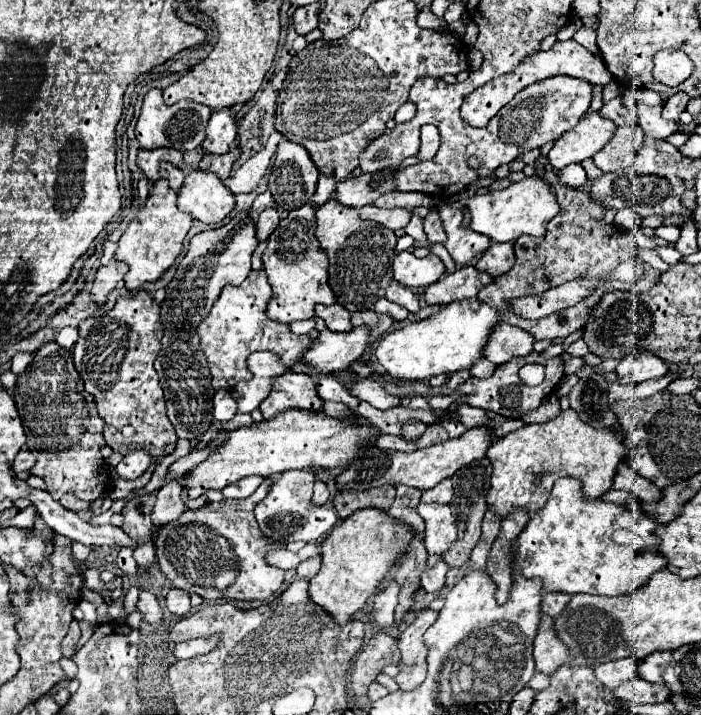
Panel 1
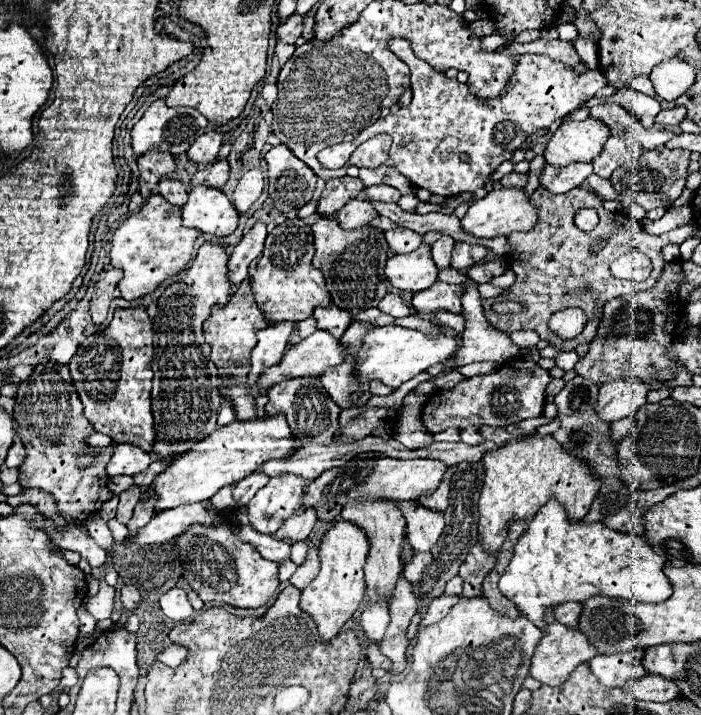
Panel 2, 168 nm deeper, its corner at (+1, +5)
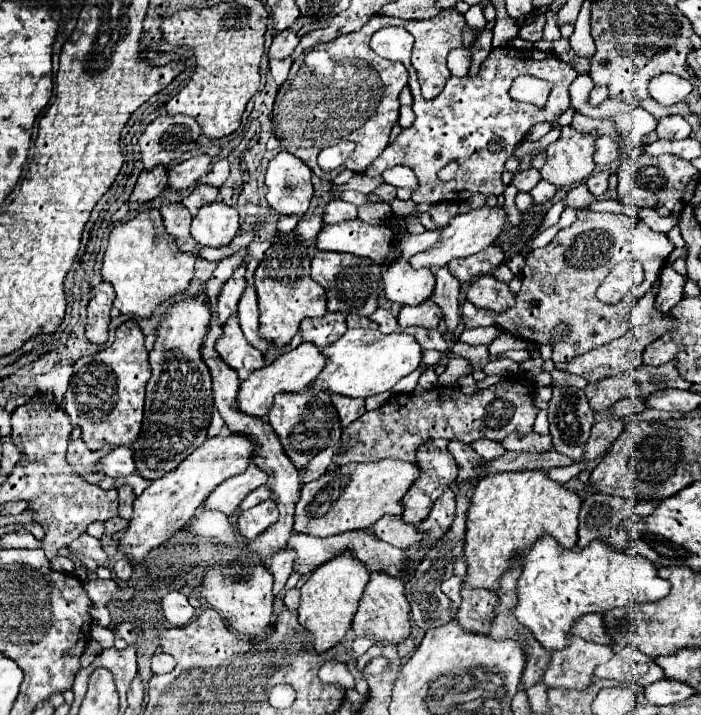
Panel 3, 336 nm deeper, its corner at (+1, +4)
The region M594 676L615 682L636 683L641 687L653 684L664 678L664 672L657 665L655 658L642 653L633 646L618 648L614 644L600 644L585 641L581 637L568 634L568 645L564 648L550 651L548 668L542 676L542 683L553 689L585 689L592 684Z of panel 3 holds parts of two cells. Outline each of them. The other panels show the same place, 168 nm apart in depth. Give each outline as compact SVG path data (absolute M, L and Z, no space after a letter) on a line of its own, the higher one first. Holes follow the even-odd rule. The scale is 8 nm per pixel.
M568 634L567 646L550 651L542 683L553 689L588 688L592 684L594 669L609 661L614 653L614 644L592 643Z
M633 646L618 648L609 661L597 665L594 676L615 682L636 683L641 687L653 684L664 678L664 672L657 665L655 658L642 653Z

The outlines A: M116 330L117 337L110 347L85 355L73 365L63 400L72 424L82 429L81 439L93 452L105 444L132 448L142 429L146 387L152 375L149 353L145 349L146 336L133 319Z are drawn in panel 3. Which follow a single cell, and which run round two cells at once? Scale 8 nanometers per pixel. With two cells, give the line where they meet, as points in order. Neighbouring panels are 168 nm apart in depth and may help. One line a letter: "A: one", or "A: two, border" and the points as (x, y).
A: one

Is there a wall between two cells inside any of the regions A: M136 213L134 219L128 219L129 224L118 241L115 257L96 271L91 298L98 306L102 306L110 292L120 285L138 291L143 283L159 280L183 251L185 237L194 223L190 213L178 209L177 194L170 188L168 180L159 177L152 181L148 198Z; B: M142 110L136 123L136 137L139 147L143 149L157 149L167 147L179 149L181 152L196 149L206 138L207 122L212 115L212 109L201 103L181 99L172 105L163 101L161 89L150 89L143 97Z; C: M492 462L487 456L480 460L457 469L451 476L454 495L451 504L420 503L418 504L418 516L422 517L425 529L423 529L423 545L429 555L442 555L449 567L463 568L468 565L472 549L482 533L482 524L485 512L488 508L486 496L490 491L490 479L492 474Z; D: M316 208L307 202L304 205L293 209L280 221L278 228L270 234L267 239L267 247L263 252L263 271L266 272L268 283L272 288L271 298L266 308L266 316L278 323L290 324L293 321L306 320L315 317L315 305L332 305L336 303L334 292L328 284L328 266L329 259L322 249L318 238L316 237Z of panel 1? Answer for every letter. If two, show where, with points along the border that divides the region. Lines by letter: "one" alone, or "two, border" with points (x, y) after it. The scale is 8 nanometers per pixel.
A: two, border (114, 258), (121, 260), (126, 265), (122, 284)
B: one
C: two, border (451, 503), (452, 513), (458, 525), (458, 533), (455, 541), (441, 554)
D: one

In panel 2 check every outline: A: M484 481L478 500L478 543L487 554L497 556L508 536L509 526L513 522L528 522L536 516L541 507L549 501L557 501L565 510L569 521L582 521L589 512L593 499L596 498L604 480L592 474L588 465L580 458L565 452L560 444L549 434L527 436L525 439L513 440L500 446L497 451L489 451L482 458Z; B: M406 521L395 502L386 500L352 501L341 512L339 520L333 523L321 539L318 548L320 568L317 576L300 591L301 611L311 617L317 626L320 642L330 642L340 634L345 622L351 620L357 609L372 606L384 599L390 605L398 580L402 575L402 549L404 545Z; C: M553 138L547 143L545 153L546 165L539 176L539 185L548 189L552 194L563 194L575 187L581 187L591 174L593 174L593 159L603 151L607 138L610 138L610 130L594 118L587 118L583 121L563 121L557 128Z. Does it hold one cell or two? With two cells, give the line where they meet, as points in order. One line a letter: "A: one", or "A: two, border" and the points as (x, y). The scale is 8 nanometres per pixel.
A: one
B: two, border (340, 519), (357, 526), (368, 541), (368, 552), (363, 567), (363, 606)
C: two, border (591, 162), (575, 161), (563, 166), (546, 164)

